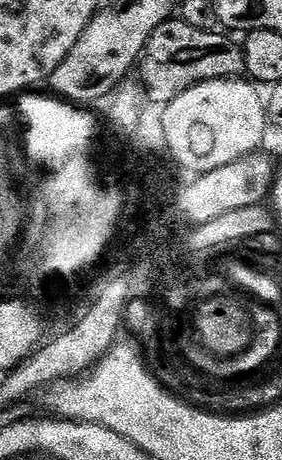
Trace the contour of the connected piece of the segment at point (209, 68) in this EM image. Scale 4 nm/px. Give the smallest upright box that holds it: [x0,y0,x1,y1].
[137,17,245,105]

